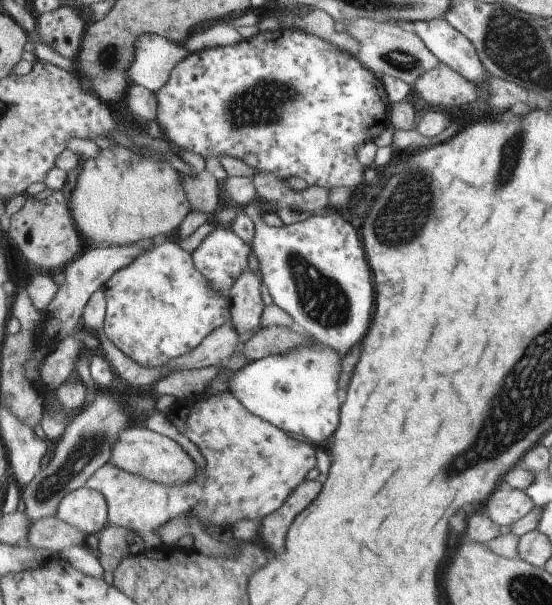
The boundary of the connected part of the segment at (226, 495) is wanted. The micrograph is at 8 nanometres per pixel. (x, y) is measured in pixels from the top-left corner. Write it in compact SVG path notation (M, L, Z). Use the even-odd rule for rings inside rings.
M223 392L218 397L205 393L182 401L179 406L196 403L198 410L179 429L205 453L209 461L205 475L185 487L166 486L145 476L131 475L109 461L83 485L106 495L107 523L134 529L143 539L144 551L164 549L158 529L187 513L199 515L203 523L227 527L243 519L267 517L281 508L293 489L317 467L317 451L313 445L251 413L231 392Z

